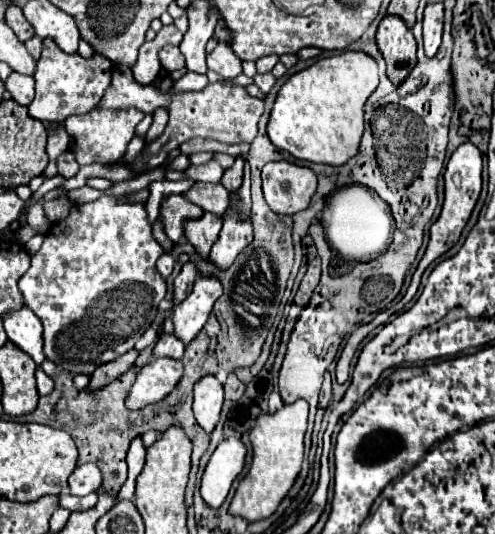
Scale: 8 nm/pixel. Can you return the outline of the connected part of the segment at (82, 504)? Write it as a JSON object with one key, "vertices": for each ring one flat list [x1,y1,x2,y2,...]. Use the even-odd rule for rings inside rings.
{"vertices":[[60,493,58,499,60,499,60,507,64,507,68,511,86,511,86,509,92,509,96,505,98,495,100,493,90,493,88,497,74,497,74,495]]}

